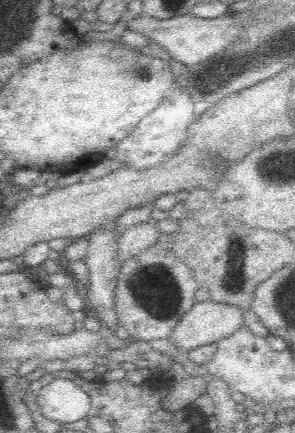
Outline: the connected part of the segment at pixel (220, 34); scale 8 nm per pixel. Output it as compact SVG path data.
M228 12L217 18L201 18L200 16L186 13L182 16L171 16L170 18L158 19L152 16L139 15L130 17L127 15L127 30L140 32L147 36L154 48L162 48L168 52L174 60L192 66L198 62L204 62L212 58L216 52L227 47L237 36L237 20Z

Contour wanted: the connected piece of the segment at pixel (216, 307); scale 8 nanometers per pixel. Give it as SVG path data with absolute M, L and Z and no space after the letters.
M196 302L188 312L185 312L172 329L172 332L162 347L163 350L175 354L177 357L185 356L190 350L207 345L216 344L218 340L231 335L240 325L245 324L244 311L241 308L222 304L219 302Z

